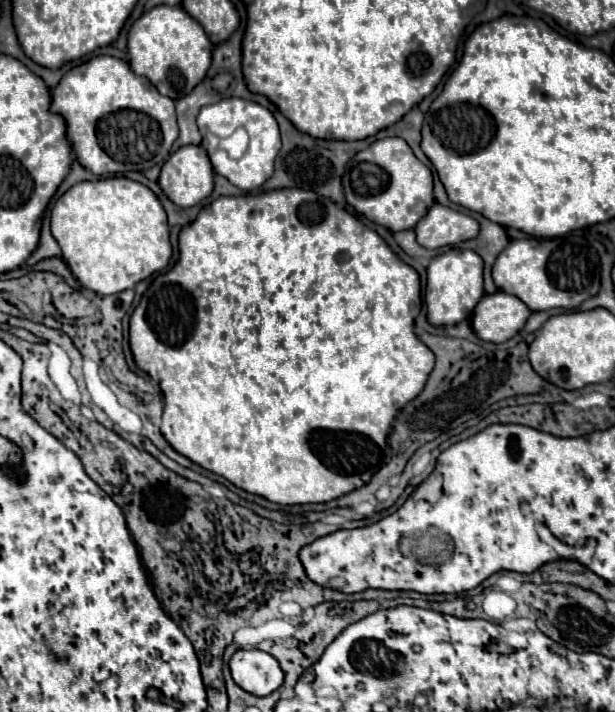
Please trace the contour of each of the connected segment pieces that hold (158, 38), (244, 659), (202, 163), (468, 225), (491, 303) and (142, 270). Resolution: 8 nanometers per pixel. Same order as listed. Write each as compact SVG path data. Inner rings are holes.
M156 6L150 12L142 14L128 32L128 56L130 56L132 70L138 76L148 78L160 94L172 100L190 94L194 86L206 76L212 60L212 50L214 50L214 44L206 38L206 32L202 30L202 26L198 26L198 22L194 22L194 18L190 18L190 14L186 14L186 10L182 10L180 6Z
M239 649L229 661L234 682L252 694L270 694L280 686L280 666L264 650Z
M182 146L162 166L160 180L164 194L178 206L188 208L210 196L214 168L202 146Z
M434 204L416 226L416 238L424 248L454 246L478 236L478 222L458 210Z
M498 290L496 294L486 294L478 302L472 328L480 340L498 344L516 336L524 328L528 316L530 310L522 300Z
M104 178L74 184L56 200L50 216L50 228L62 248L62 258L70 266L72 274L82 286L94 290L96 294L116 294L126 288L134 288L140 280L164 270L172 258L166 212L158 196L148 186L128 178Z

